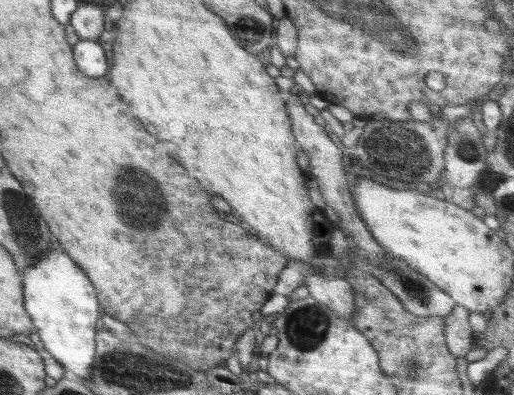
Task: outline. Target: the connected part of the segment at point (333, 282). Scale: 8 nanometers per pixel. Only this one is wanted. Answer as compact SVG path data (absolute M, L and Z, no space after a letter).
M316 273L305 277L310 296L327 305L337 318L350 320L353 316L354 294L352 286L344 279L328 279L328 274Z

